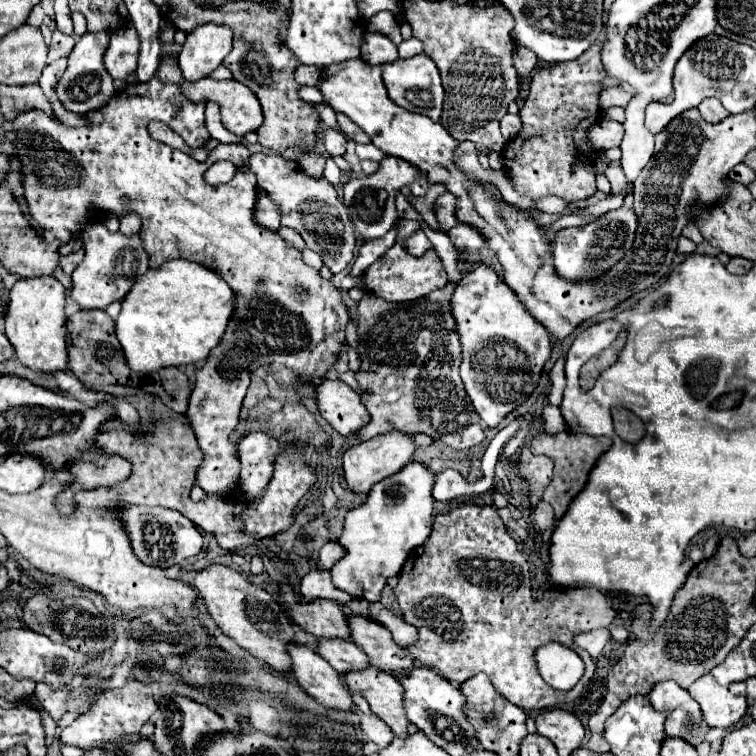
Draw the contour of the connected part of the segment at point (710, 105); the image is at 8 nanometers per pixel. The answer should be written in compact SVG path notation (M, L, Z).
M715 98L703 100L703 104L699 104L699 112L701 112L703 120L709 124L713 124L713 120L723 120L729 116L729 112Z

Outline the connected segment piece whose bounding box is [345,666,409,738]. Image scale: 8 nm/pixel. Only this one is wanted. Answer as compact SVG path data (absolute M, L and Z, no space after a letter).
M371 666L367 672L351 672L351 676L345 676L345 682L351 692L359 692L369 702L373 714L379 716L395 736L407 738L409 720L403 710L403 686L395 676Z

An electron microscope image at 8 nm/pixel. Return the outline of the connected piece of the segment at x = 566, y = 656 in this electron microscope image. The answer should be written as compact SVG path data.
M545 644L535 656L541 678L557 690L571 690L583 676L583 660L561 644Z

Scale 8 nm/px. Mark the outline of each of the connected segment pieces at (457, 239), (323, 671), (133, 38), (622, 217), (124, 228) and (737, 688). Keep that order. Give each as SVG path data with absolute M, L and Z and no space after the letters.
M457 224L455 228L451 228L449 238L453 242L453 246L457 250L467 250L467 252L475 252L479 248L483 248L483 238L479 236L479 232L475 232L473 228L465 226L465 224Z
M289 646L293 658L293 676L303 690L313 696L325 708L337 708L351 712L353 700L335 668L323 660L317 652L305 646Z
M121 26L115 32L111 32L111 42L103 56L103 64L113 78L127 78L127 72L131 72L131 52L137 46L139 36L133 26Z
M621 206L615 212L609 212L597 218L597 222L587 224L583 228L559 230L555 238L555 250L553 250L555 268L559 276L563 276L565 280L591 280L595 276L601 276L603 272L607 272L607 268L611 268L611 264L623 258L623 254L633 246L635 228L637 228L637 216L633 208Z
M125 214L121 218L121 232L123 234L137 234L141 230L141 218L137 214Z
M705 674L691 684L689 694L699 702L703 718L709 726L731 728L747 712L745 684L721 686L711 674Z

